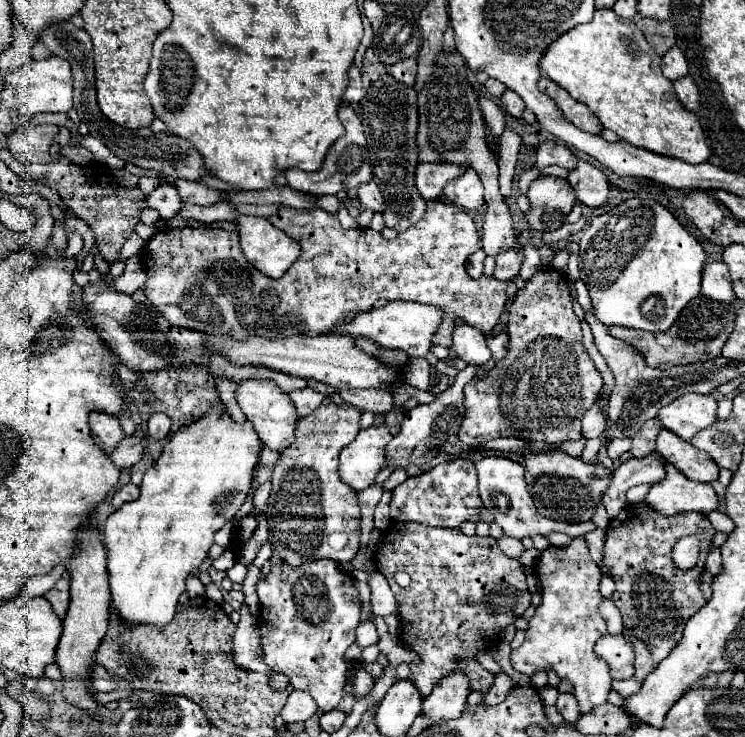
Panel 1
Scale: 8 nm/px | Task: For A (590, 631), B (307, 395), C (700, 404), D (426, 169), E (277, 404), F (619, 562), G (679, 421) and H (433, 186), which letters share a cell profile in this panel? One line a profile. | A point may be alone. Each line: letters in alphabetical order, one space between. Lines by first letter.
A
B
C G
D H
E
F

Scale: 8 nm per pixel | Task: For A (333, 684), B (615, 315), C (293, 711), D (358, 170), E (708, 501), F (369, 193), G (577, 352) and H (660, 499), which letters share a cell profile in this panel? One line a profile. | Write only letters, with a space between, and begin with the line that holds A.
A
B
C
D
E H
F
G

